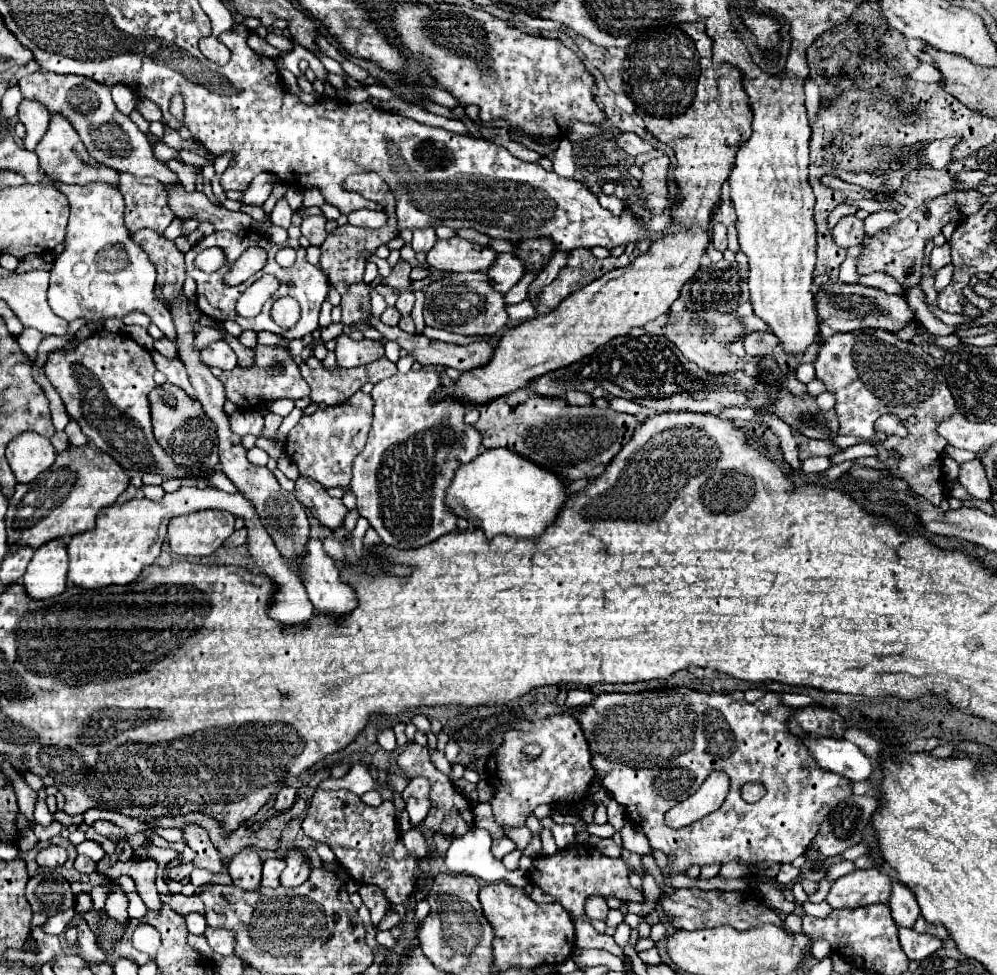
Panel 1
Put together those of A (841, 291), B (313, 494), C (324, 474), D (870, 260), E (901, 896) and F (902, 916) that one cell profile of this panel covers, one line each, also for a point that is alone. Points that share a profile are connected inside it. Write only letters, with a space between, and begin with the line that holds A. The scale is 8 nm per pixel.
A
B
C
D
E F

